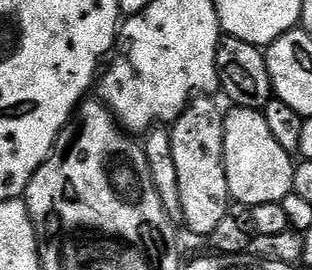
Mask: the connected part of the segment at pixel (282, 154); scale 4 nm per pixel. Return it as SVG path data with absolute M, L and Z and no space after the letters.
M233 106L229 110L224 113L223 123L224 166L229 198L233 202L241 201L244 207L281 201L287 193L292 192L296 170L293 156L279 146L261 110L240 106Z

